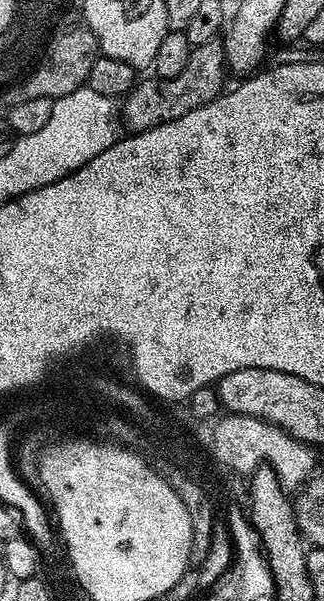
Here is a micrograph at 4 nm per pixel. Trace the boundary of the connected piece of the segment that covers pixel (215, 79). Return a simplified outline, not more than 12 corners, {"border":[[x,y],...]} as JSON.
{"border":[[224,40],[193,46],[174,77],[138,80],[119,117],[130,134],[221,96]]}

